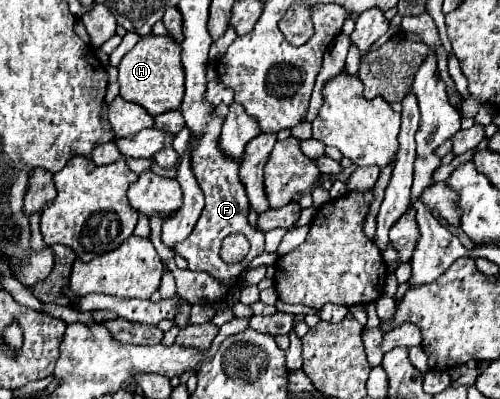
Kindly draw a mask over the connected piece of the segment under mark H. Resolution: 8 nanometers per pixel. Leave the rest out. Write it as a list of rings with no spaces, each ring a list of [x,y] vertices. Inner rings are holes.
[[[150,34],[140,38],[140,42],[118,64],[120,96],[146,108],[150,116],[158,116],[166,110],[178,108],[184,98],[184,70],[180,52],[180,44],[176,44],[170,36]]]

